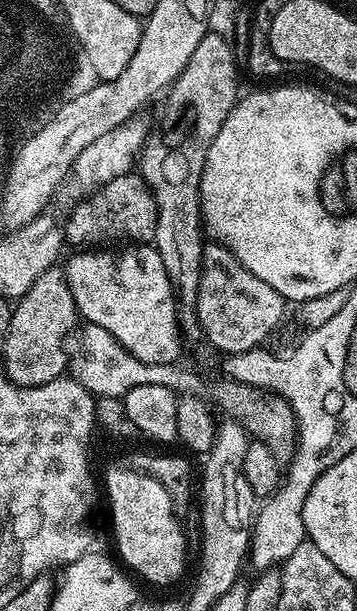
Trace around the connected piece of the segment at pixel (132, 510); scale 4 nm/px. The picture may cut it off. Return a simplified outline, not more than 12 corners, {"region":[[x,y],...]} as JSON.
{"region":[[105,474],[115,546],[155,586],[187,566],[177,506],[157,479]]}

